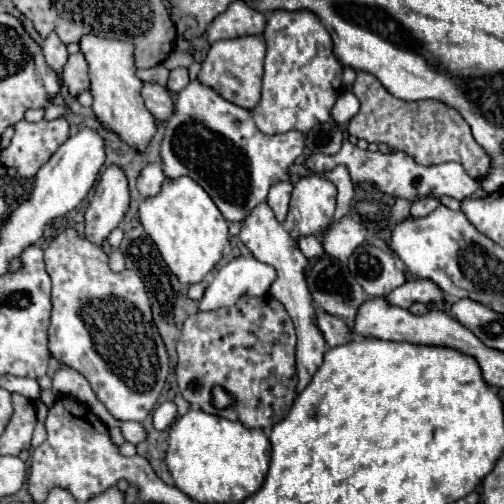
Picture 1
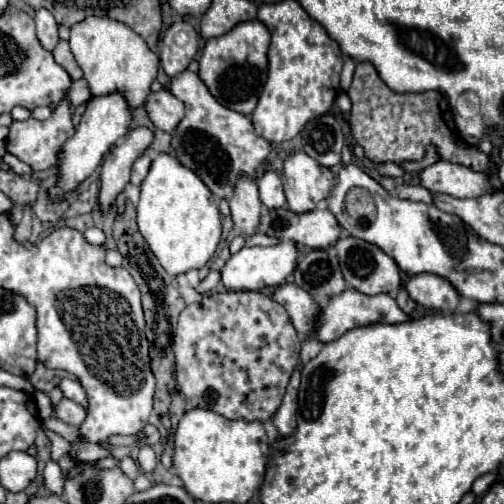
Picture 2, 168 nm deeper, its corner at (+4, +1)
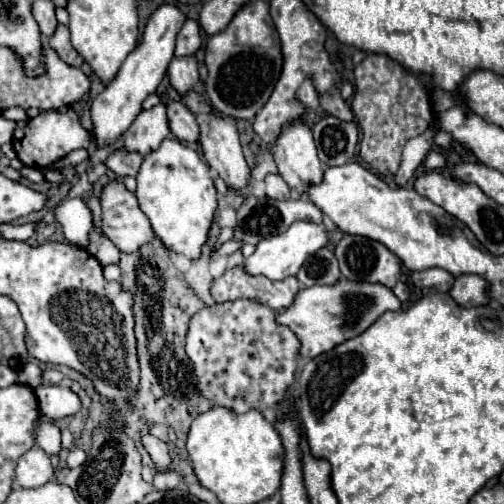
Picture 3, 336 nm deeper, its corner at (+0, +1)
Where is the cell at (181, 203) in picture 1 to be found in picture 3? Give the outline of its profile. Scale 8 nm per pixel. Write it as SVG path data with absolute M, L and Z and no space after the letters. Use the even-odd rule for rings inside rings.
M165 139L157 151L143 157L137 173L137 201L141 211L149 217L155 235L167 249L183 253L189 259L201 255L207 233L217 207L215 185L209 177L209 167L201 161L199 153L183 145L179 139Z

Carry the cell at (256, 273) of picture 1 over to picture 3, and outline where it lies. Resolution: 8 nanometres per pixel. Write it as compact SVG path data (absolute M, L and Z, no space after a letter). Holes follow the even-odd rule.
M295 221L285 233L273 235L271 239L265 239L257 245L255 253L247 257L245 269L251 275L265 275L269 279L285 279L291 275L297 275L299 267L305 263L309 255L319 251L329 243L329 229L325 223L311 223L311 221Z

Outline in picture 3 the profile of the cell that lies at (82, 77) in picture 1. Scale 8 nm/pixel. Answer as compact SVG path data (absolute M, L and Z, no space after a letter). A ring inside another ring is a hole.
M57 25L55 33L49 37L49 47L67 63L73 67L81 67L83 65L83 57L73 49L71 41L69 41L69 29L65 25Z

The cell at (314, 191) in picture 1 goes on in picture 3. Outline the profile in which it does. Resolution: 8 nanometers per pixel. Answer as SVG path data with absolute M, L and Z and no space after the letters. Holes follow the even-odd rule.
M297 119L283 127L271 151L279 175L291 189L305 193L309 183L319 183L323 179L323 167L317 157L311 127L305 121Z

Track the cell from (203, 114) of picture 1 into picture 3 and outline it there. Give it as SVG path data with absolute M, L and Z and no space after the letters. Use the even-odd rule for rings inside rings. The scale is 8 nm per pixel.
M189 55L189 57L173 57L169 63L169 81L171 87L177 93L185 93L189 89L197 89L203 93L203 83L199 81L199 73L197 73L197 57Z

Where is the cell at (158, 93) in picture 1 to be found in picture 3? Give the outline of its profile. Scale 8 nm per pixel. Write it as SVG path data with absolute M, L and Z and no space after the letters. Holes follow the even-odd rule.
M181 101L167 103L167 115L171 133L175 137L183 141L199 141L199 125L195 121L195 115Z

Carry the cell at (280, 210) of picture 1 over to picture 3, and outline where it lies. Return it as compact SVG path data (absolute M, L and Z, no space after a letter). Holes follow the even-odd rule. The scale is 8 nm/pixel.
M267 175L265 183L267 183L267 195L271 199L289 199L289 187L281 175Z

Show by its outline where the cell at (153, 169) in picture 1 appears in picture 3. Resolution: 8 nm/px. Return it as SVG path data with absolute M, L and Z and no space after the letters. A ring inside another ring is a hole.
M121 147L121 149L113 151L113 153L107 157L105 165L107 165L117 177L125 177L125 175L135 177L137 171L139 171L141 161L143 161L143 157L141 157L139 153L135 153L135 151L127 151L127 149Z

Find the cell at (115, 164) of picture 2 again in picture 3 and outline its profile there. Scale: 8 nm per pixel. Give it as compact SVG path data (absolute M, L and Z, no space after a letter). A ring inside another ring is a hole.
M163 103L155 105L149 111L141 111L131 127L123 133L123 147L137 153L151 153L155 151L165 137L169 137L169 121L167 121L167 107Z

